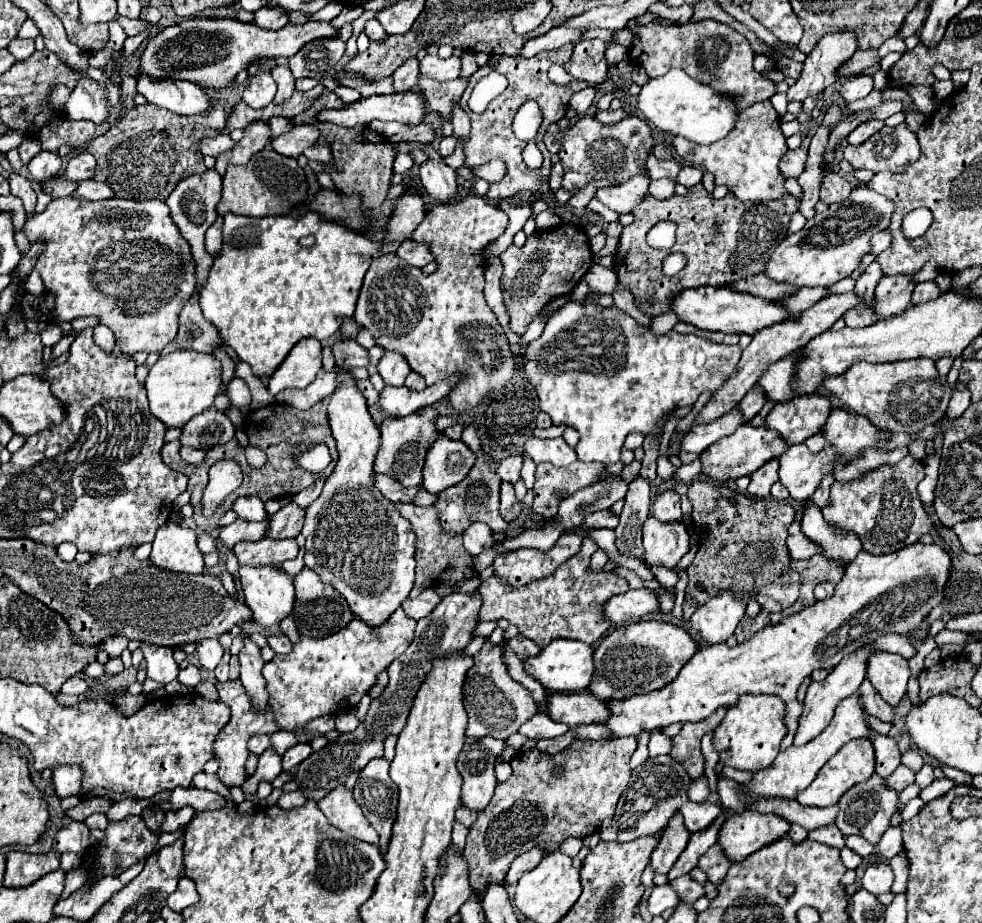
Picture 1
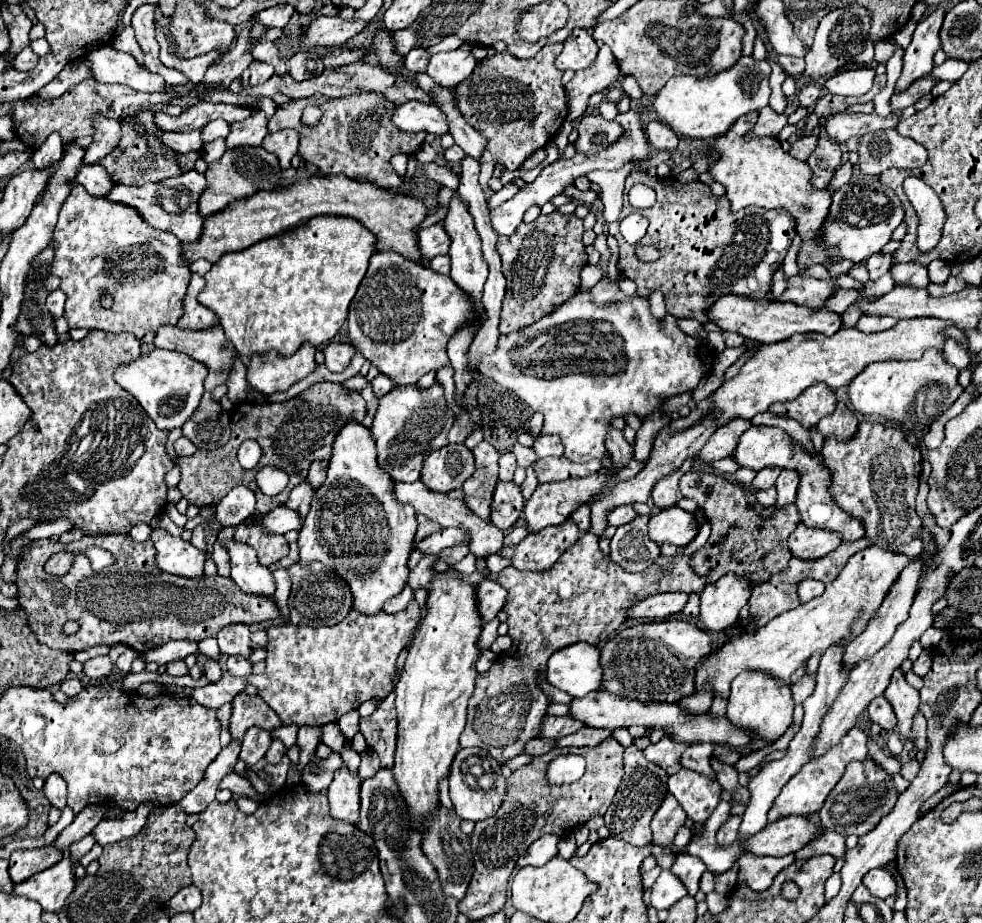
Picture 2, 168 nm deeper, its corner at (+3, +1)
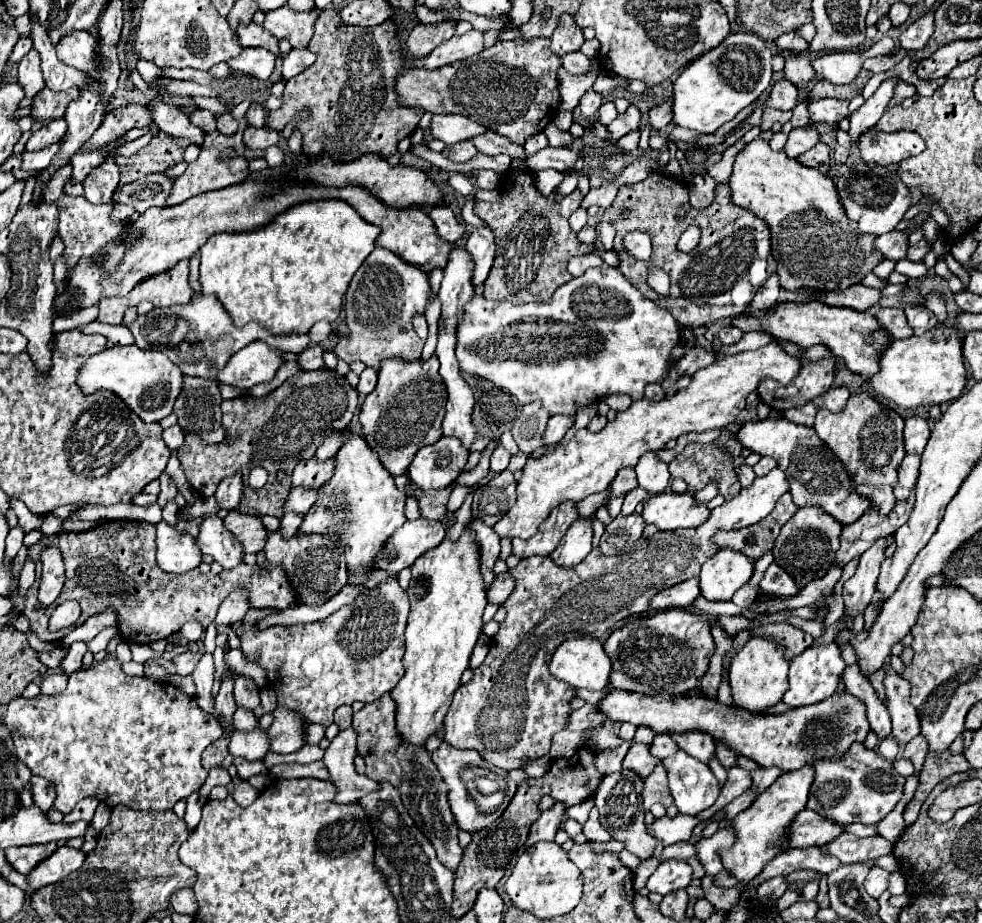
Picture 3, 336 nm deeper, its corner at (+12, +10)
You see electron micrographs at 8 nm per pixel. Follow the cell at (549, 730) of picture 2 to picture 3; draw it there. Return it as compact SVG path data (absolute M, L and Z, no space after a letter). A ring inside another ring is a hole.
M585 704L579 710L573 710L573 714L569 716L569 730L587 730L587 728L597 728L607 720L607 716L603 716L603 710L593 706L593 704Z

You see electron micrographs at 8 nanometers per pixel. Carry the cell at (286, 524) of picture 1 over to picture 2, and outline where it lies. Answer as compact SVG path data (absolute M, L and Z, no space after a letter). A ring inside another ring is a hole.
M302 481L300 485L296 485L296 489L292 489L286 505L290 509L296 509L300 513L300 519L304 519L308 515L308 509L310 509L312 495L314 495L314 489L308 485L308 481Z

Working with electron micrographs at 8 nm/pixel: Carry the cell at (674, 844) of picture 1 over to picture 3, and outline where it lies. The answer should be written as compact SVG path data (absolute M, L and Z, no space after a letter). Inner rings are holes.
M659 762L655 766L651 776L645 778L645 786L643 786L643 806L645 806L645 810L649 810L655 802L659 802L663 806L673 804L671 794L669 794L669 786L667 786L667 770L665 770L663 762Z

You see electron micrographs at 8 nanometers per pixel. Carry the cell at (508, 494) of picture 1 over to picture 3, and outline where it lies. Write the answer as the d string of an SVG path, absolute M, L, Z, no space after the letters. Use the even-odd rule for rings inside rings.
M511 470L495 474L485 486L475 490L471 516L487 526L495 526L515 504L515 488L517 482Z

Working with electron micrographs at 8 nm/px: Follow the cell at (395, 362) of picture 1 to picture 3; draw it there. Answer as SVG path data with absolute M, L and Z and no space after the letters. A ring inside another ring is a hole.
M365 368L365 370L361 372L361 376L359 376L357 392L359 392L359 394L363 394L363 396L367 396L367 394L371 394L371 392L373 392L375 384L377 384L377 372L375 372L373 368Z

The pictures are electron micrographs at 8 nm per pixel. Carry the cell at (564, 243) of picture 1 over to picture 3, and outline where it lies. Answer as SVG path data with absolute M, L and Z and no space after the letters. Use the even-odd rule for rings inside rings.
M507 170L501 176L503 200L497 204L475 202L475 214L483 218L495 234L497 254L495 264L485 280L485 298L509 300L515 304L549 300L551 294L573 276L567 272L567 262L579 254L591 254L595 244L583 244L569 228L569 216L581 206L583 194L571 192L559 202L549 202L535 186L531 170Z

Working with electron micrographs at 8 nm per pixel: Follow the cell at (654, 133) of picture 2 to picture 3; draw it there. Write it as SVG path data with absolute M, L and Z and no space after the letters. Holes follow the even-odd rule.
M671 98L663 100L649 112L649 122L651 122L653 130L665 130L671 124L671 120L673 120L671 118Z

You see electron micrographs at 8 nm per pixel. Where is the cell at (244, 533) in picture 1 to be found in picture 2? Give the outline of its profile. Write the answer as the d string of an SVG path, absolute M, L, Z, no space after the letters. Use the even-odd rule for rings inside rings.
M280 505L276 509L272 509L268 515L264 515L258 525L266 531L266 533L288 533L290 529L300 529L302 527L302 519L298 517L296 511Z

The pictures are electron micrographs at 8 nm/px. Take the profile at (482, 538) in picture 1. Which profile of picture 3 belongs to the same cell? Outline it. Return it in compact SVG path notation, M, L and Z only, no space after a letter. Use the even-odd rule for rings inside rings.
M419 516L417 520L407 520L401 528L395 530L391 540L387 540L387 544L383 548L383 556L379 556L379 560L375 560L375 568L387 570L389 574L399 574L403 568L409 568L423 552L441 544L443 538L445 538L445 528L443 528L441 520L429 520L425 516Z

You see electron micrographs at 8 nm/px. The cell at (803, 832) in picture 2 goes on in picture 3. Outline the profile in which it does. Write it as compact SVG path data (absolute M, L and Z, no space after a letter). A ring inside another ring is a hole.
M803 810L797 814L797 818L791 824L789 842L795 848L809 848L809 846L823 846L835 840L835 836L841 836L845 826L835 824L833 820L827 820L825 816L819 816L817 812Z

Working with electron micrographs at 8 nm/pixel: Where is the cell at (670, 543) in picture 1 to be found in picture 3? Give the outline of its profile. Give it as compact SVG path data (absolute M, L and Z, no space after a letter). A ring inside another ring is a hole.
M663 492L655 494L645 502L643 520L655 524L659 530L677 530L677 528L695 528L707 522L711 510L707 502L697 502L693 492Z

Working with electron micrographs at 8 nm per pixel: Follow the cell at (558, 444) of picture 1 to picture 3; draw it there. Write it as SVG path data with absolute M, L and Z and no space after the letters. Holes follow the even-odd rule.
M551 416L549 418L549 424L547 424L547 430L545 430L545 444L551 446L551 444L557 444L565 434L567 430L575 424L575 418L573 416Z

